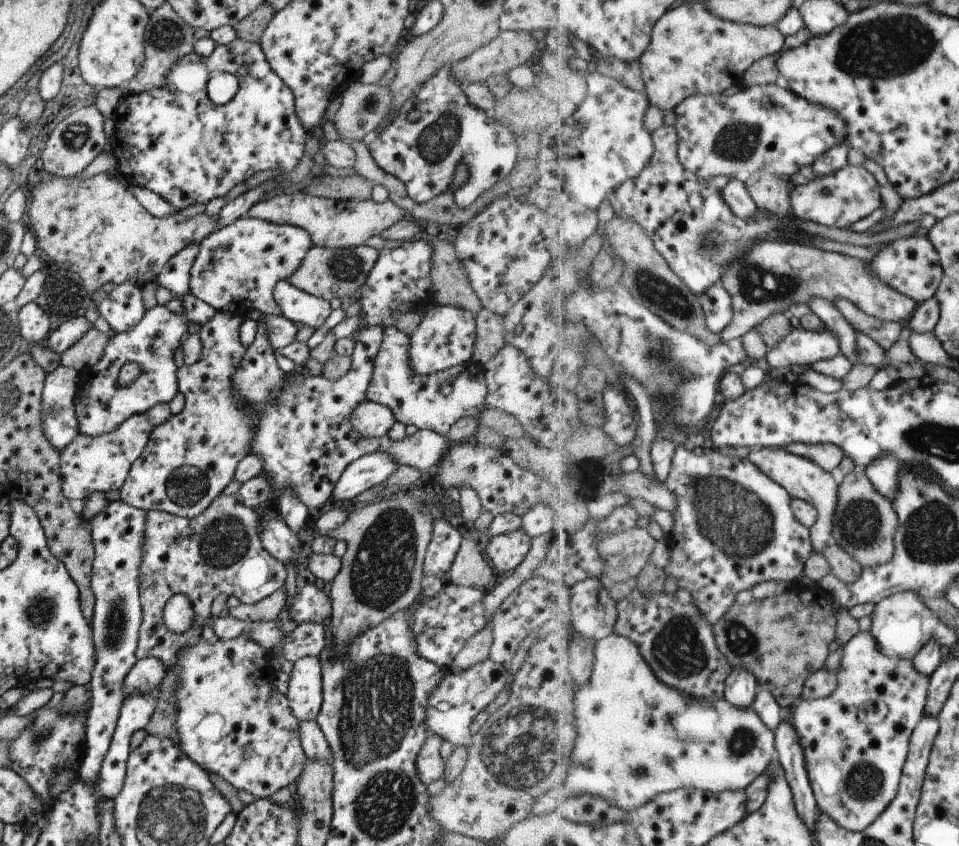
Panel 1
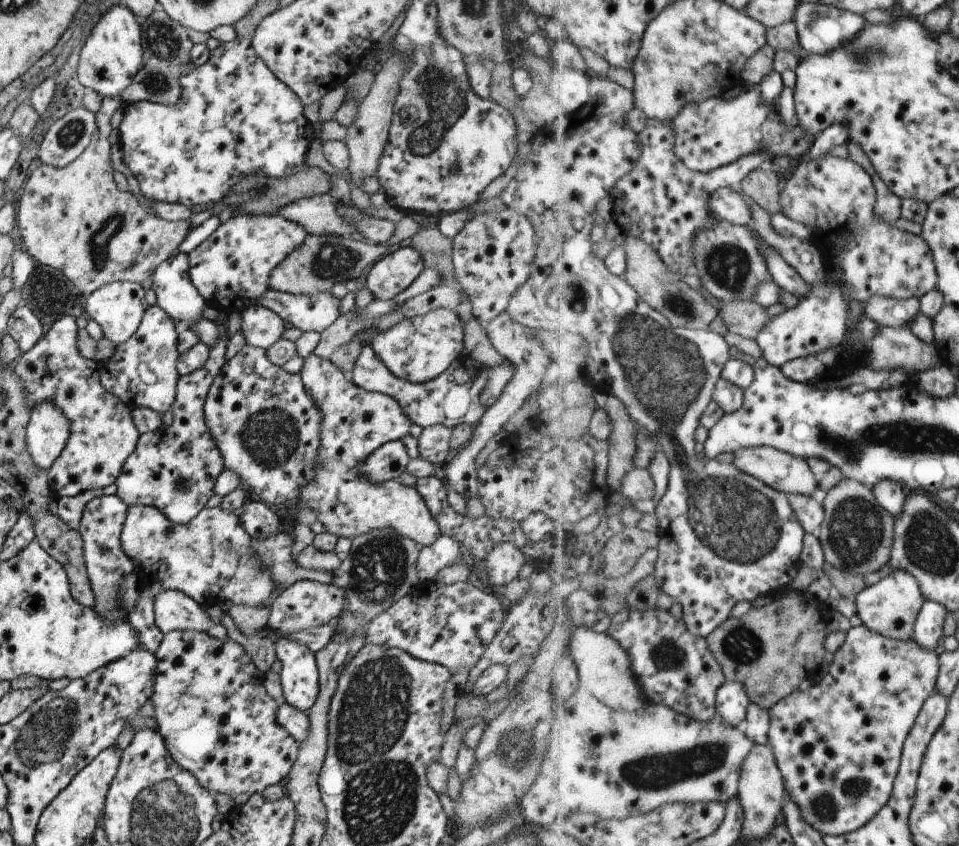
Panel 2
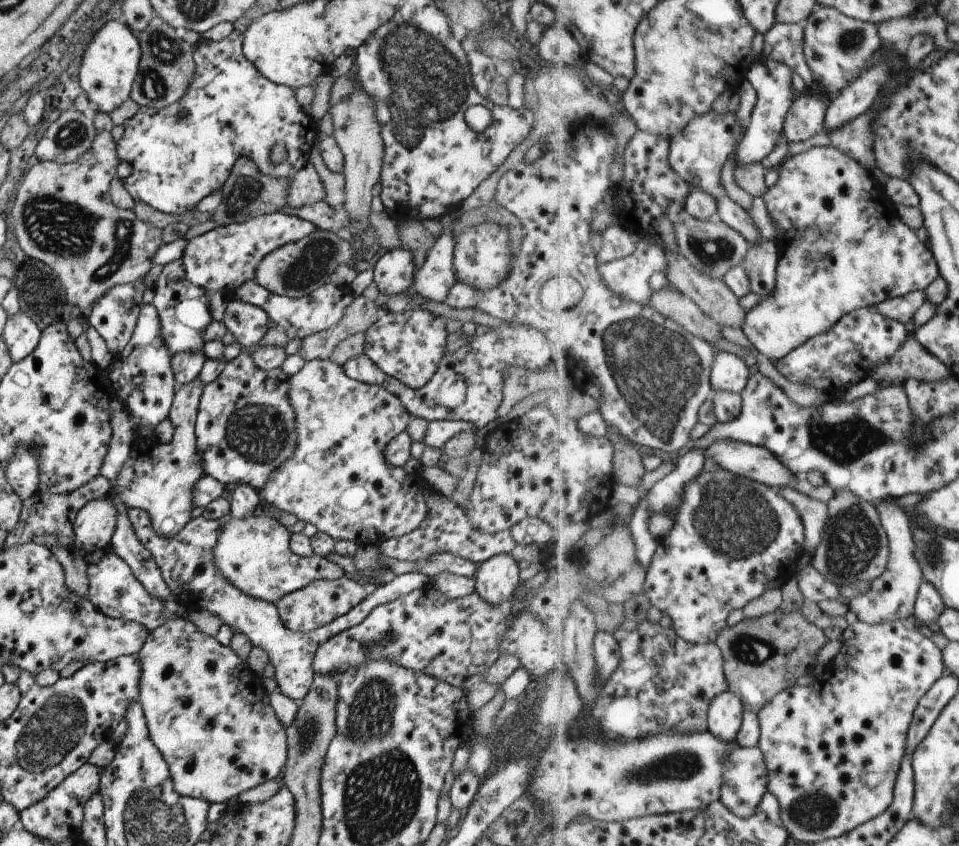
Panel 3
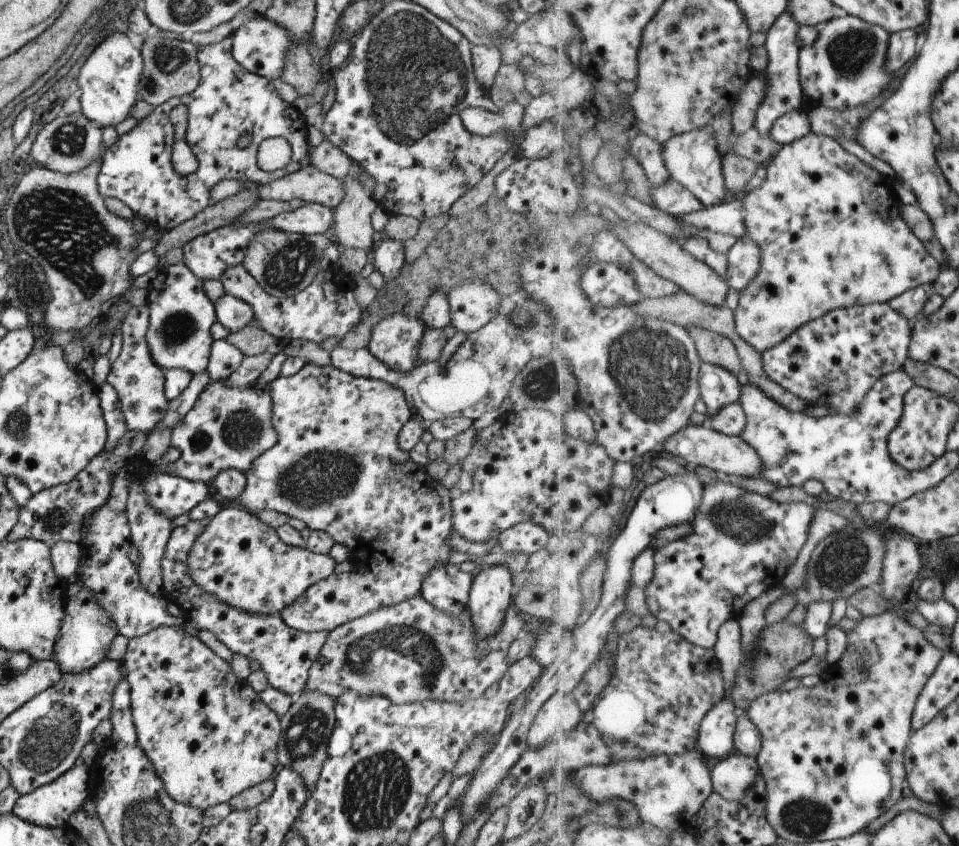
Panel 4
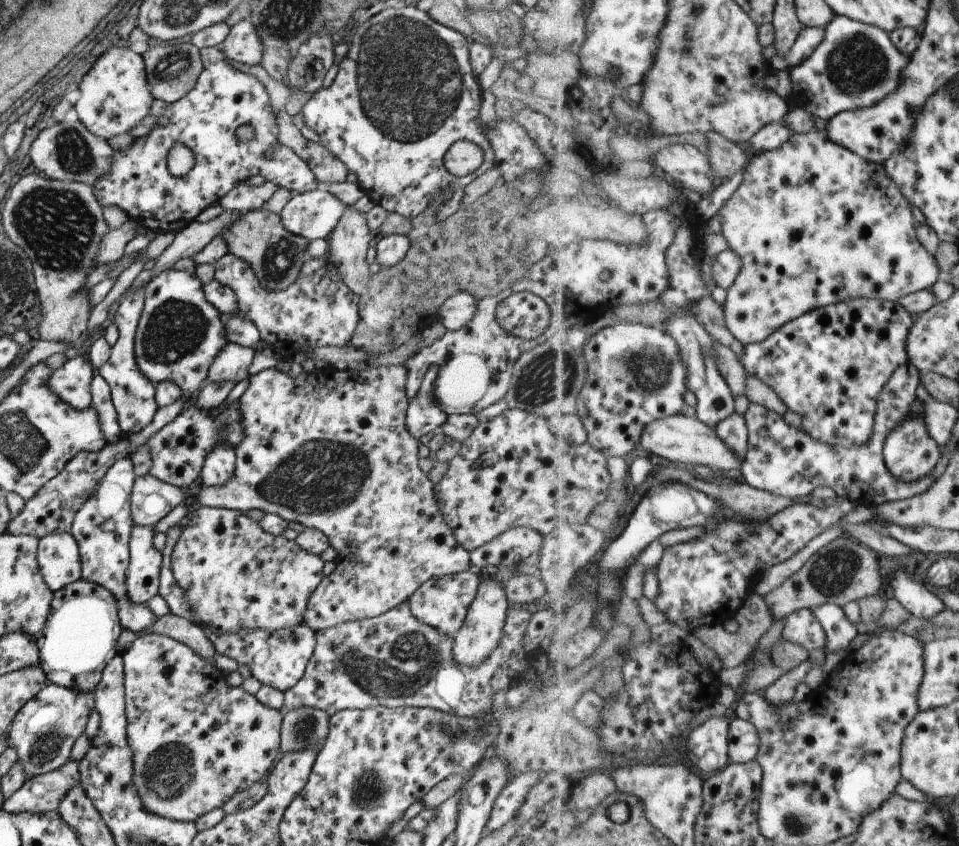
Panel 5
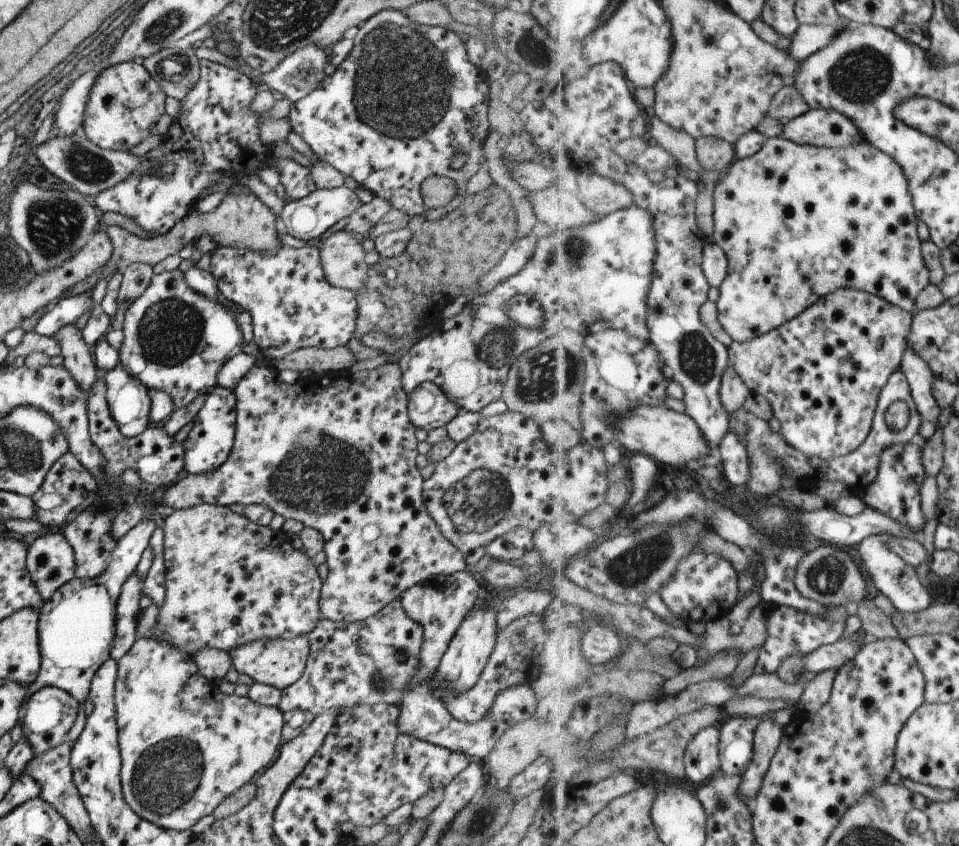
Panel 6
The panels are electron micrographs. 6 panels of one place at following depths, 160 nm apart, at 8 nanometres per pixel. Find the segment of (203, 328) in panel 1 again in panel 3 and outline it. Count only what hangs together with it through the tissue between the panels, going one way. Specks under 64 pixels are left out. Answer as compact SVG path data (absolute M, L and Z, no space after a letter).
M197 378L175 389L168 410L168 419L172 424L172 437L166 443L159 443L149 436L134 436L130 442L130 451L123 464L120 464L118 475L114 480L114 494L131 509L144 510L150 518L152 529L160 536L169 538L177 534L190 518L192 492L194 485L205 475L202 469L202 458L196 449L194 426L198 402L204 384Z

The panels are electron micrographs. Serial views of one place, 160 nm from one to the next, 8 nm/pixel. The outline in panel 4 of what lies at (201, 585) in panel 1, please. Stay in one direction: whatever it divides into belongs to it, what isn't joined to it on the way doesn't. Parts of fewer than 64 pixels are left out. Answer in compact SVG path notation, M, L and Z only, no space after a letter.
M188 520L183 526L171 530L167 545L161 558L160 595L165 595L168 603L174 603L181 609L182 617L197 631L208 631L220 640L232 653L239 653L249 660L256 660L268 680L268 686L279 692L296 697L301 693L308 677L308 670L312 662L317 658L319 649L326 641L328 632L317 631L305 633L287 627L278 614L273 616L261 616L261 614L247 614L241 612L217 598L211 598L211 594L203 594L199 586L193 586L189 574L187 574L187 552L191 544L197 538L197 534L203 532L204 522Z

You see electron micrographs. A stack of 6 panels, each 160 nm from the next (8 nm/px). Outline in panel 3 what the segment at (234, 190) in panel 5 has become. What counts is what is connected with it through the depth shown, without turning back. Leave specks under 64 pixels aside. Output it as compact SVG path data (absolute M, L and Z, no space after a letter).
M308 162L291 179L286 204L291 209L300 209L302 206L323 201L324 196L325 191L321 179L315 169L313 169L313 166Z

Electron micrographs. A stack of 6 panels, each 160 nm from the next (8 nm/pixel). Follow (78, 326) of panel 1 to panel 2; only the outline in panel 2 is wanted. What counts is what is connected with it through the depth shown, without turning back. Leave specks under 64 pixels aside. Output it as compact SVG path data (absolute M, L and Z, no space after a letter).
M72 316L59 317L42 337L11 367L24 384L26 403L31 407L49 401L59 407L69 421L69 438L48 468L48 487L55 497L74 497L83 491L100 489L114 482L125 459L137 444L140 432L131 418L131 408L101 386L99 363L79 356L77 326Z

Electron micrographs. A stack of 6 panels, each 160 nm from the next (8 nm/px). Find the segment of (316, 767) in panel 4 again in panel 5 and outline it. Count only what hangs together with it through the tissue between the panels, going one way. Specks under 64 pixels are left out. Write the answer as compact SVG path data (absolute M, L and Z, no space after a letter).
M311 707L283 711L278 750L283 754L310 747L318 752L327 738L328 718L324 710Z

